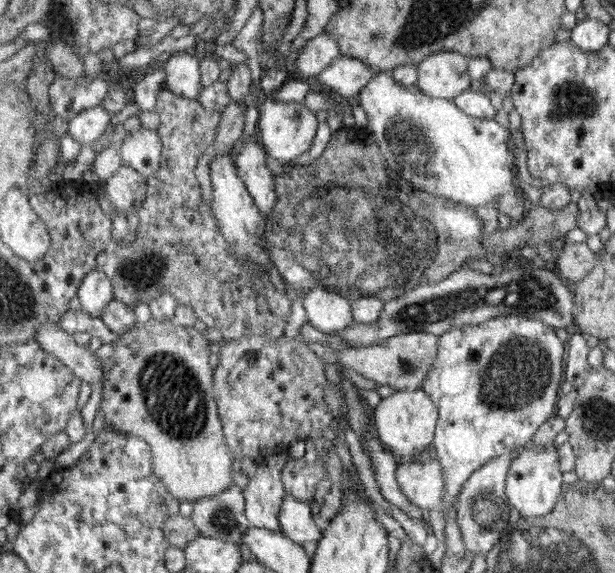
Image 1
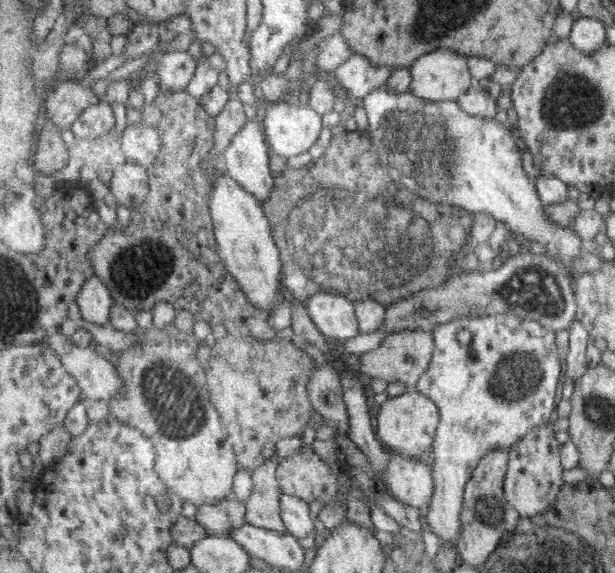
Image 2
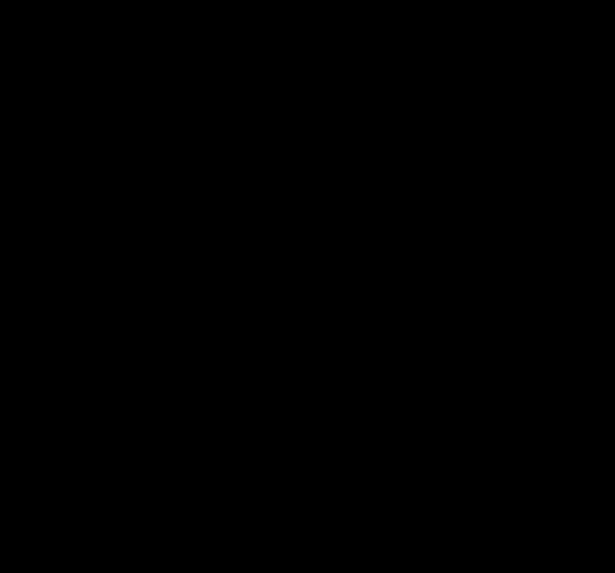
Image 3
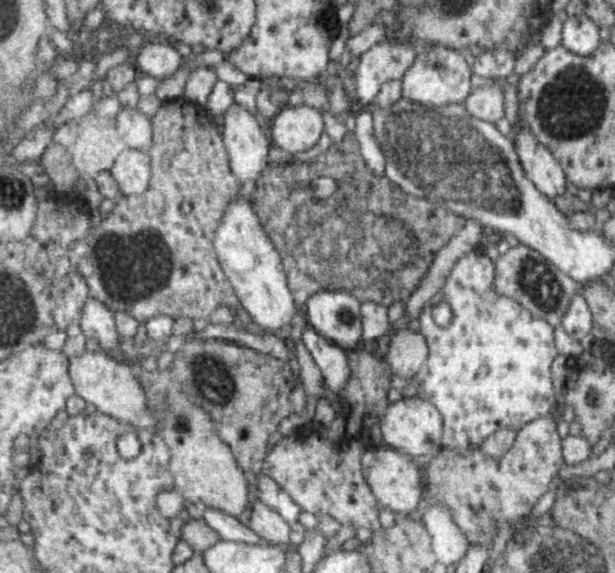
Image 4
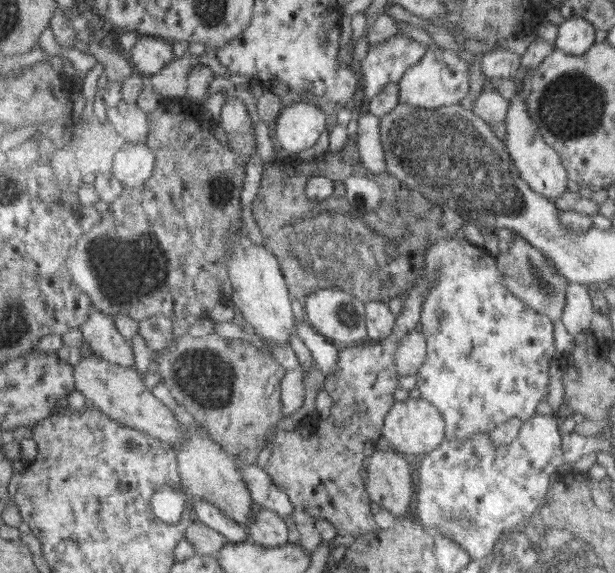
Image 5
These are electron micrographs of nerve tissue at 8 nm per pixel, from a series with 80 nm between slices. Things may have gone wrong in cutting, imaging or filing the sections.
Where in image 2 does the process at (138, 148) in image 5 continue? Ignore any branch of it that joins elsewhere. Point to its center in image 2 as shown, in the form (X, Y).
(131, 183)

